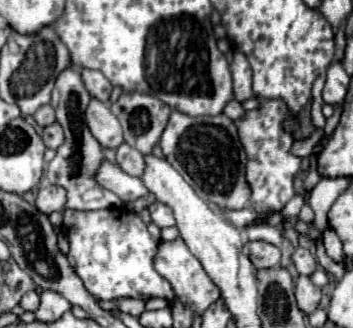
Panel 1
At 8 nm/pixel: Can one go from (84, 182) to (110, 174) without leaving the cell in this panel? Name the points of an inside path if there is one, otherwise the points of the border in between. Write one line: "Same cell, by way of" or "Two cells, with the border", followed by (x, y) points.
Two cells, with the border (105, 159), (101, 163), (97, 174), (94, 174), (94, 178), (97, 179), (98, 184), (102, 188), (106, 188), (106, 190), (116, 194), (125, 205)

